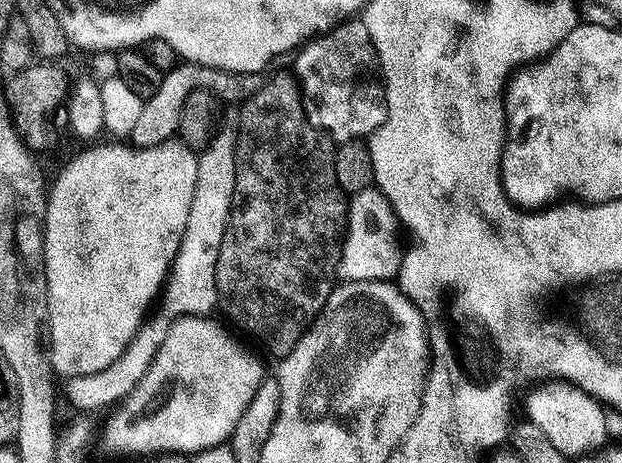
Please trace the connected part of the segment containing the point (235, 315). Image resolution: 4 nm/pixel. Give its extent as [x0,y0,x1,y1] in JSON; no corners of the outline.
[216,76,349,359]

